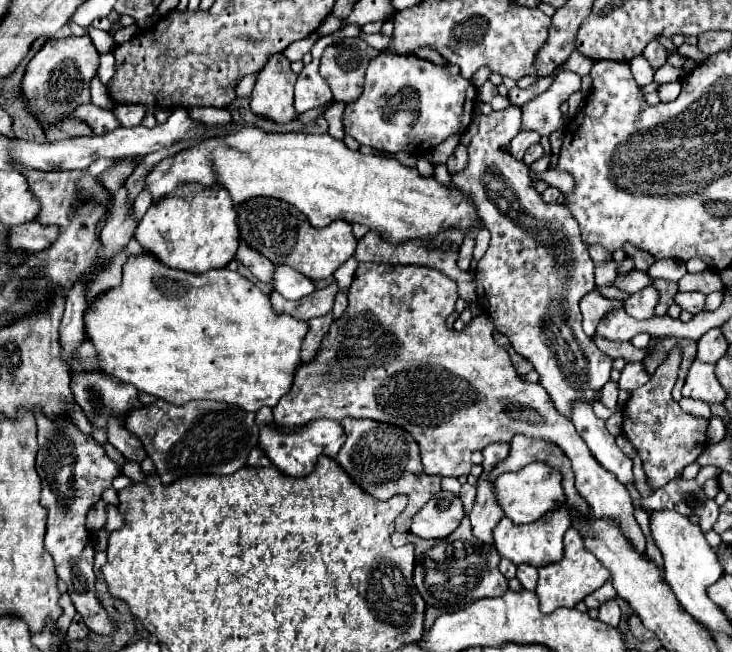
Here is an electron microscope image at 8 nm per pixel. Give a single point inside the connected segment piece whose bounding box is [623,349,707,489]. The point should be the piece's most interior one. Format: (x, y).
(667, 439)

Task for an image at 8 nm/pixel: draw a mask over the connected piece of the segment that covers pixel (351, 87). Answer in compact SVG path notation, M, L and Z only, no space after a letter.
M345 37L323 51L319 73L329 83L335 101L349 103L363 93L369 55L373 51L361 37Z

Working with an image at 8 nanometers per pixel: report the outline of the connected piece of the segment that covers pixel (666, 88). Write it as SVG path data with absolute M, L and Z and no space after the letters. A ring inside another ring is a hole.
M673 82L660 85L658 95L661 102L670 102L675 100L681 93L681 83Z

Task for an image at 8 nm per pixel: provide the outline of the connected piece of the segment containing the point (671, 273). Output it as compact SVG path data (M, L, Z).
M675 259L655 261L655 263L647 269L647 275L649 275L651 279L667 279L667 281L679 281L685 273L687 273L685 263L683 263L683 261L675 261Z

